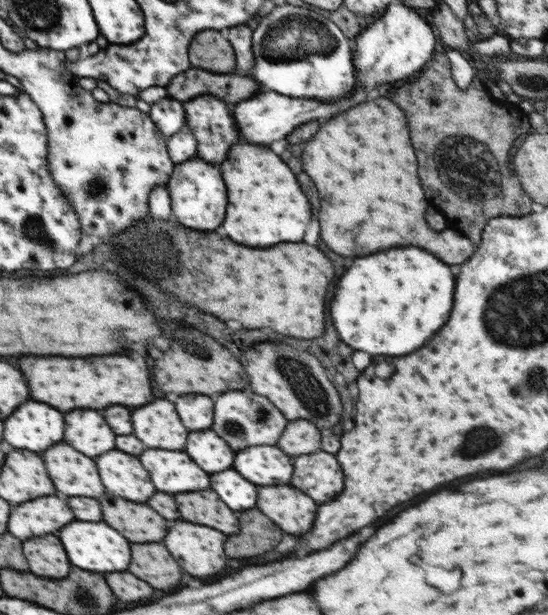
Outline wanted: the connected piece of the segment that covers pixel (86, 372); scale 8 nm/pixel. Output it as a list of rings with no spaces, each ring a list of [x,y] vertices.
[[[26,355],[18,359],[28,385],[32,385],[32,399],[56,405],[56,409],[104,409],[108,405],[140,407],[152,401],[150,375],[142,355],[104,355],[104,357],[34,357]]]

